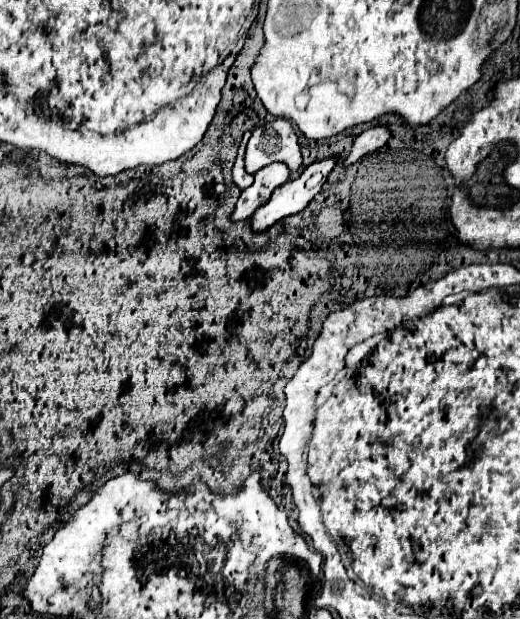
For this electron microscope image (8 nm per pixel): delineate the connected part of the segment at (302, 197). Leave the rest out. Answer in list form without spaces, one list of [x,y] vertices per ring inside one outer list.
[[[324,159],[318,163],[312,163],[310,167],[306,167],[302,171],[302,175],[294,181],[284,183],[282,187],[278,187],[272,197],[268,199],[268,203],[260,205],[254,215],[252,215],[252,231],[254,233],[264,233],[266,229],[270,229],[274,223],[278,223],[280,219],[288,217],[288,215],[296,215],[300,213],[316,195],[314,191],[306,189],[304,183],[314,175],[314,173],[324,173],[328,175],[328,171],[332,171],[336,165],[336,159]]]

